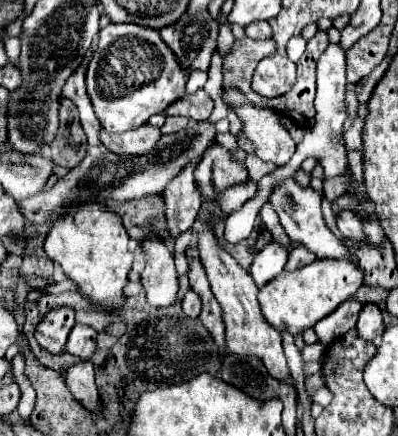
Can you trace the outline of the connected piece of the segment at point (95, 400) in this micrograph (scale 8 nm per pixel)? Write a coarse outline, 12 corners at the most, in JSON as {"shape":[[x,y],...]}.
{"shape":[[90,361],[72,365],[64,377],[88,411],[102,413]]}

